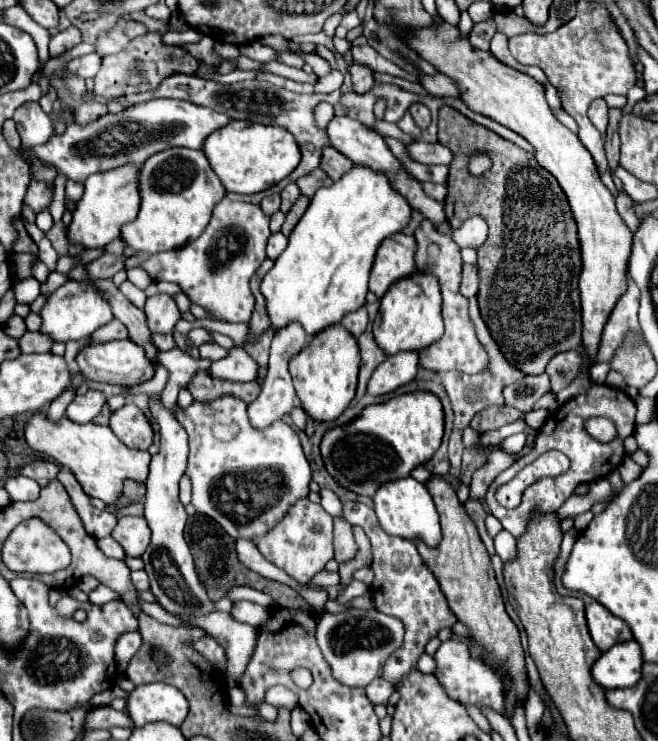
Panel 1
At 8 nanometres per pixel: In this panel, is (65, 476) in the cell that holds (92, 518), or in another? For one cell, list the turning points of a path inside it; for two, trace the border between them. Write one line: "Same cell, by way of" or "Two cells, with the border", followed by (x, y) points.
Same cell, by way of (80, 499)

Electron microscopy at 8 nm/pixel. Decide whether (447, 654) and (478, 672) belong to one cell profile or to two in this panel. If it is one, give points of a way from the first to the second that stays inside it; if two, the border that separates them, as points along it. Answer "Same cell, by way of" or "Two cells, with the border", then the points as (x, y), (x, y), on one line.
Same cell, by way of (470, 673)

